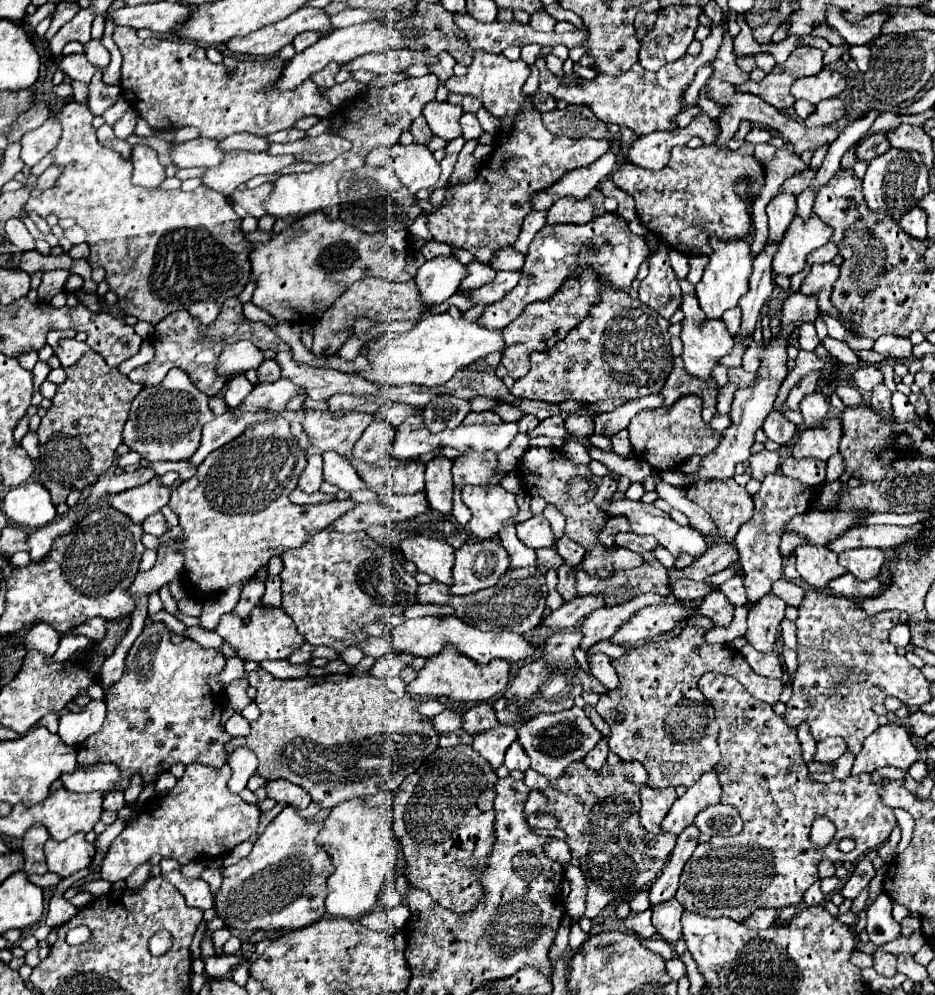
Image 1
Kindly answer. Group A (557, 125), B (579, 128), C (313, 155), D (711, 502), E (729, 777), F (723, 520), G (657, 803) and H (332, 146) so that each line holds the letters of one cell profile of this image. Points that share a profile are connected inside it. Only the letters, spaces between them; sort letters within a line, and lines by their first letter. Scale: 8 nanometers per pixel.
A B
C H
D F
E
G

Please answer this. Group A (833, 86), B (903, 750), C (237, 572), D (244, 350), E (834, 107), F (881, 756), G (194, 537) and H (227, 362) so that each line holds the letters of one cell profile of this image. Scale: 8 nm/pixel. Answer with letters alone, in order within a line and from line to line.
A
B F
C G
D H
E

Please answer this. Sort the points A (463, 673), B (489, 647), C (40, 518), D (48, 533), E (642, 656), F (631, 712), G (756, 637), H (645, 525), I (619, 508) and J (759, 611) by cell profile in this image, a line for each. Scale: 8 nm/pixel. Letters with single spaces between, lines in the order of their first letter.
A
B
C
D
E F
G J
H I

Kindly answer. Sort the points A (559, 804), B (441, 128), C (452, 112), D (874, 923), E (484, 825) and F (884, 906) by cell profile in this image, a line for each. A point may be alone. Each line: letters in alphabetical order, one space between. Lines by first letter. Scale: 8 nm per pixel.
A
B C
D F
E

